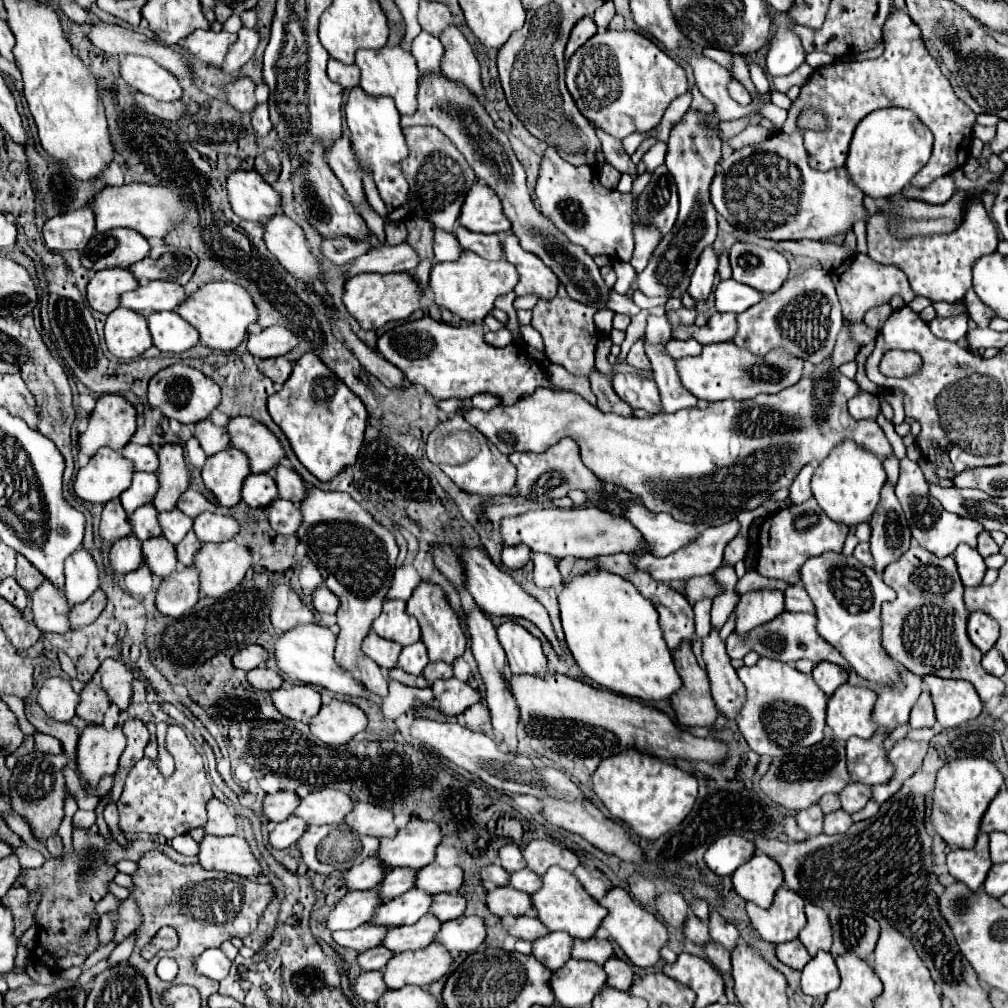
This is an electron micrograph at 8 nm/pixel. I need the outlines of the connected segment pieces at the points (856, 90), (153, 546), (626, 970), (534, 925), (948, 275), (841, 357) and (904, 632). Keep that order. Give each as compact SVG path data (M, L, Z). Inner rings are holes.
M896 10L888 16L884 24L884 46L884 54L878 58L862 62L838 60L828 66L816 68L808 82L802 86L800 98L792 102L782 132L802 132L804 146L810 154L810 166L818 170L830 170L846 164L852 132L866 114L890 106L914 110L918 118L932 130L934 150L928 164L912 178L910 184L928 186L932 180L950 174L966 162L976 114L956 98L948 78L940 72L936 60L932 60L932 56L928 54L922 42L920 28L910 20L904 10ZM808 108L824 112L828 120L826 130L800 130L798 116Z
M164 536L150 538L148 542L144 542L142 552L144 552L146 566L152 570L152 574L156 574L162 580L168 578L168 574L172 574L176 562L178 562L174 546Z
M608 958L604 962L604 972L606 972L606 984L616 988L616 990L628 990L632 980L634 980L634 974L632 974L632 966L626 964L624 960L620 958Z
M516 916L514 918L514 924L506 924L504 926L506 932L514 938L520 938L520 940L536 940L540 936L546 936L548 930L542 926L542 922L534 916Z
M970 192L962 222L958 229L948 236L912 236L912 238L896 239L890 234L890 220L896 220L894 214L876 212L870 216L866 224L868 256L882 264L894 264L904 270L908 282L916 296L926 296L930 300L948 300L956 302L964 298L964 294L972 288L972 266L978 258L996 252L998 232L988 216L982 200L976 192Z
M844 324L844 330L840 332L838 344L836 344L834 354L832 354L832 366L836 368L836 366L840 366L840 364L844 364L844 362L848 362L848 360L854 360L854 356L856 356L858 350L860 350L858 346L854 348L854 346L848 342L848 328L846 328L846 324Z
M912 546L898 562L892 562L882 576L882 580L898 594L894 602L882 604L884 650L918 676L934 674L940 678L962 678L972 682L982 702L992 696L1002 696L1006 688L1004 682L980 666L982 652L972 646L972 640L968 638L966 622L970 612L964 606L964 586L954 558L938 558L922 546Z

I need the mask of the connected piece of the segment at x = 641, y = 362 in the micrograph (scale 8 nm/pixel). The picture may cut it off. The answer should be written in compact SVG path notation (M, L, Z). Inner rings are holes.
M640 340L634 342L634 346L632 346L632 354L628 354L626 362L628 362L630 366L638 368L638 370L650 370L650 368L652 368L652 366L650 366L650 360L648 360L648 356L646 356L644 346L642 346Z

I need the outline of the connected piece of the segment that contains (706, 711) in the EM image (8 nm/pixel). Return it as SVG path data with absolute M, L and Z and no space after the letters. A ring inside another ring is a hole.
M682 644L674 654L676 670L682 678L682 688L672 696L672 708L680 726L714 726L718 718L716 704L710 694L710 680L702 670L688 644Z

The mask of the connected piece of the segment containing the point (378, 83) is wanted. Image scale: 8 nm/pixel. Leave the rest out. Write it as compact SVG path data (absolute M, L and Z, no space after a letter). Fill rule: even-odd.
M384 46L378 50L358 50L356 66L360 68L360 88L372 96L390 96L396 102L400 114L414 114L418 92L418 68L416 60L402 46Z

